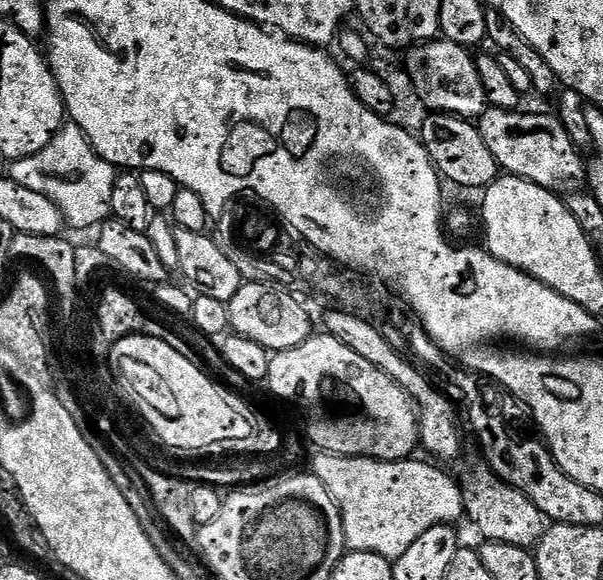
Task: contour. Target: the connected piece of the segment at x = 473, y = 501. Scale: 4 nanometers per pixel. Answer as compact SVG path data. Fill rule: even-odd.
M487 464L473 466L465 474L461 498L465 502L465 518L473 521L473 526L487 542L502 542L503 544L515 544L526 548L536 547L537 541L545 534L547 529L547 519L544 514L535 508L535 504L523 492L519 492L511 484L504 480L492 470Z

